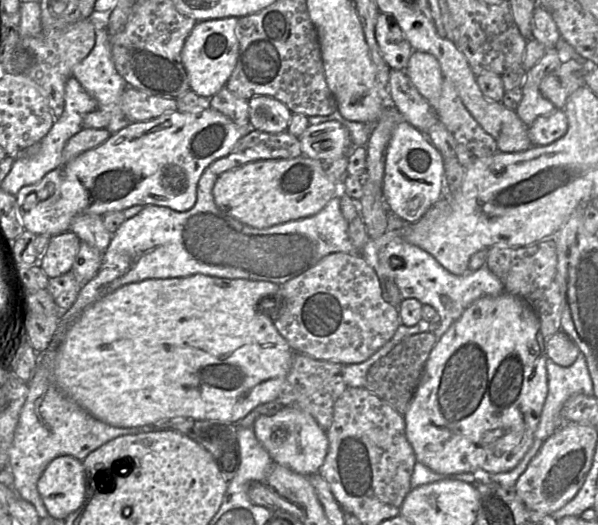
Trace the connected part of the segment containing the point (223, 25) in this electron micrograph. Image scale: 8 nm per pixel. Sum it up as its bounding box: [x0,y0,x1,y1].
[181,17,239,100]

